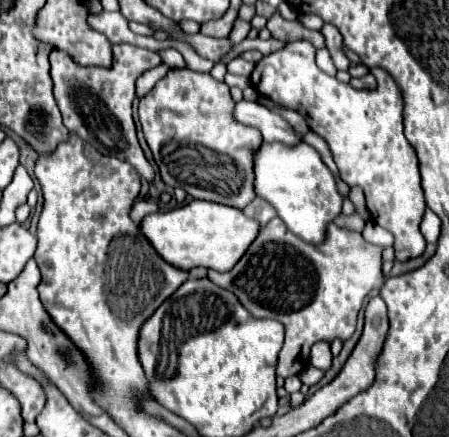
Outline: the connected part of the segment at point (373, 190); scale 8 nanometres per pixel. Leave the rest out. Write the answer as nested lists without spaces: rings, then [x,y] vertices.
[[[298,39],[284,49],[262,57],[250,79],[260,95],[298,111],[308,127],[326,139],[342,181],[352,187],[350,199],[356,205],[356,211],[364,217],[370,211],[374,223],[394,235],[396,261],[406,261],[422,255],[426,247],[420,233],[426,201],[420,187],[416,153],[402,133],[404,101],[400,87],[392,75],[384,73],[384,69],[372,68],[370,71],[376,78],[376,89],[356,91],[352,85],[340,83],[336,77],[320,71],[316,65],[316,47],[306,39]]]

